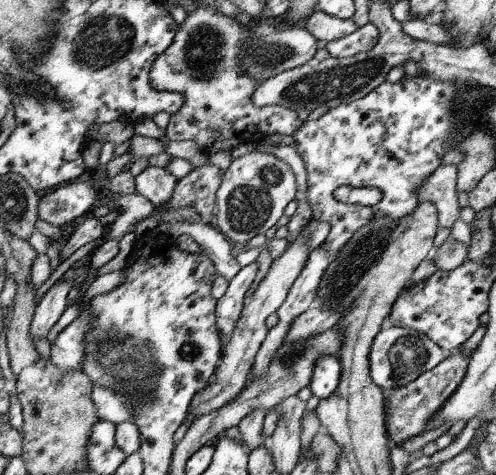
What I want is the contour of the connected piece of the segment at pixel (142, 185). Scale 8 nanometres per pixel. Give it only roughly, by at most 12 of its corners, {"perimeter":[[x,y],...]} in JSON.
{"perimeter":[[147,167],[135,177],[135,192],[153,208],[166,208],[178,179]]}

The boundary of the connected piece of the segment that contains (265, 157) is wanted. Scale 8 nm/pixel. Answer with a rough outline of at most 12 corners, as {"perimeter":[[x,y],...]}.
{"perimeter":[[274,154],[232,160],[214,226],[232,245],[265,236],[298,192]]}

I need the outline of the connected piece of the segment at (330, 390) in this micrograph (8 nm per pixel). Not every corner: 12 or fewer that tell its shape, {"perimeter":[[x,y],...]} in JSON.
{"perimeter":[[336,356],[314,364],[310,391],[326,400],[336,394],[342,366]]}

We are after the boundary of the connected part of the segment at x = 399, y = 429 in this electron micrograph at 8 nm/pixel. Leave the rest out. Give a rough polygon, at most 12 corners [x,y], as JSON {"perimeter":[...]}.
{"perimeter":[[450,352],[392,390],[385,428],[394,444],[426,431],[464,380],[472,354]]}

